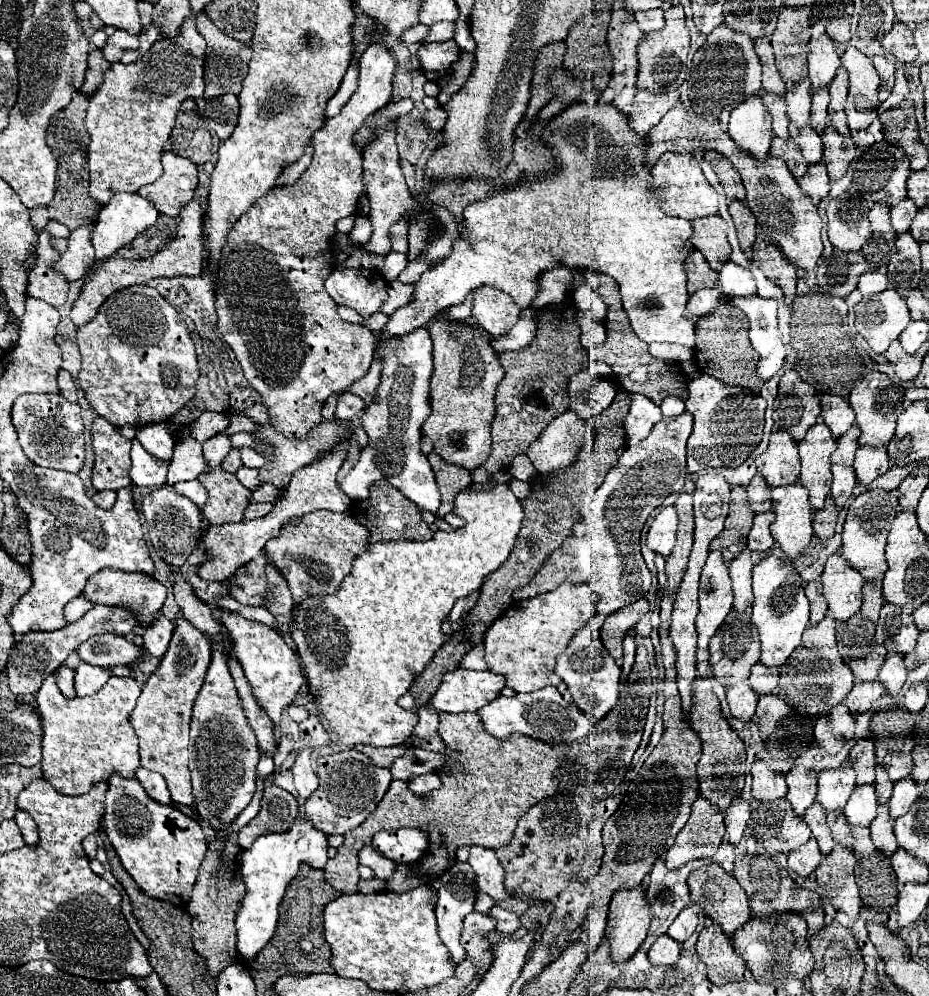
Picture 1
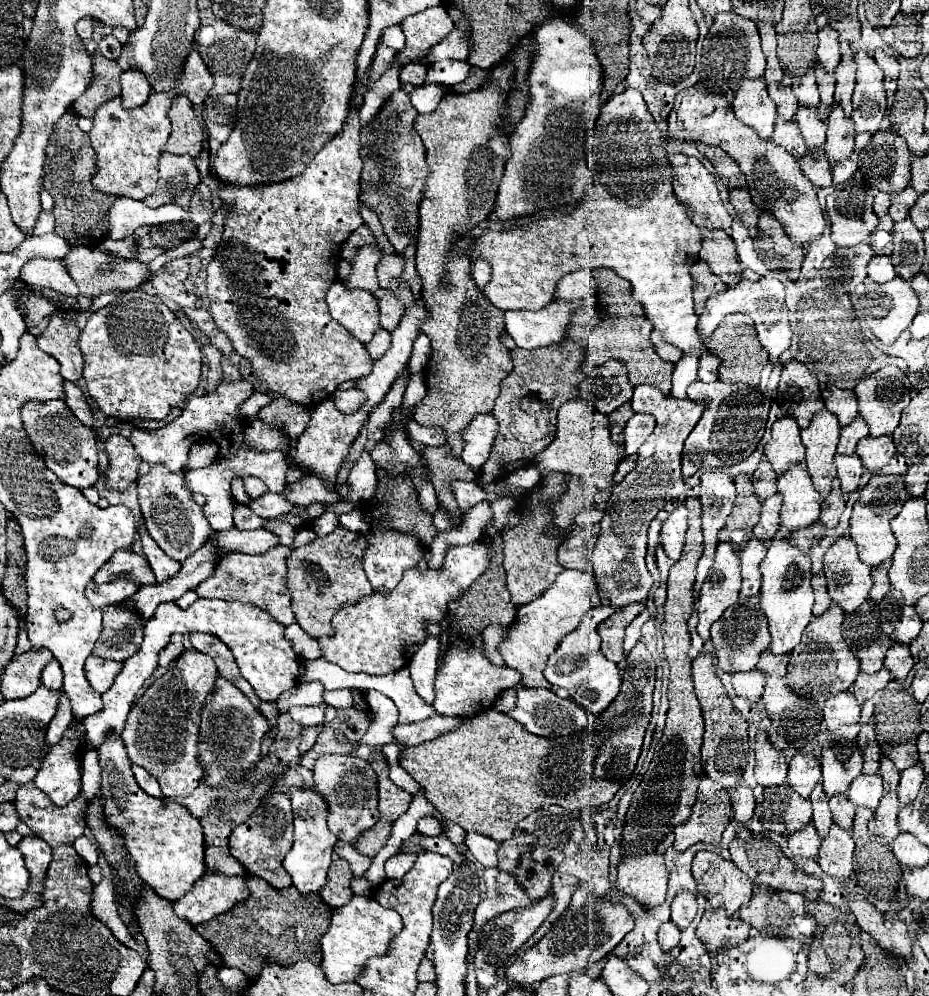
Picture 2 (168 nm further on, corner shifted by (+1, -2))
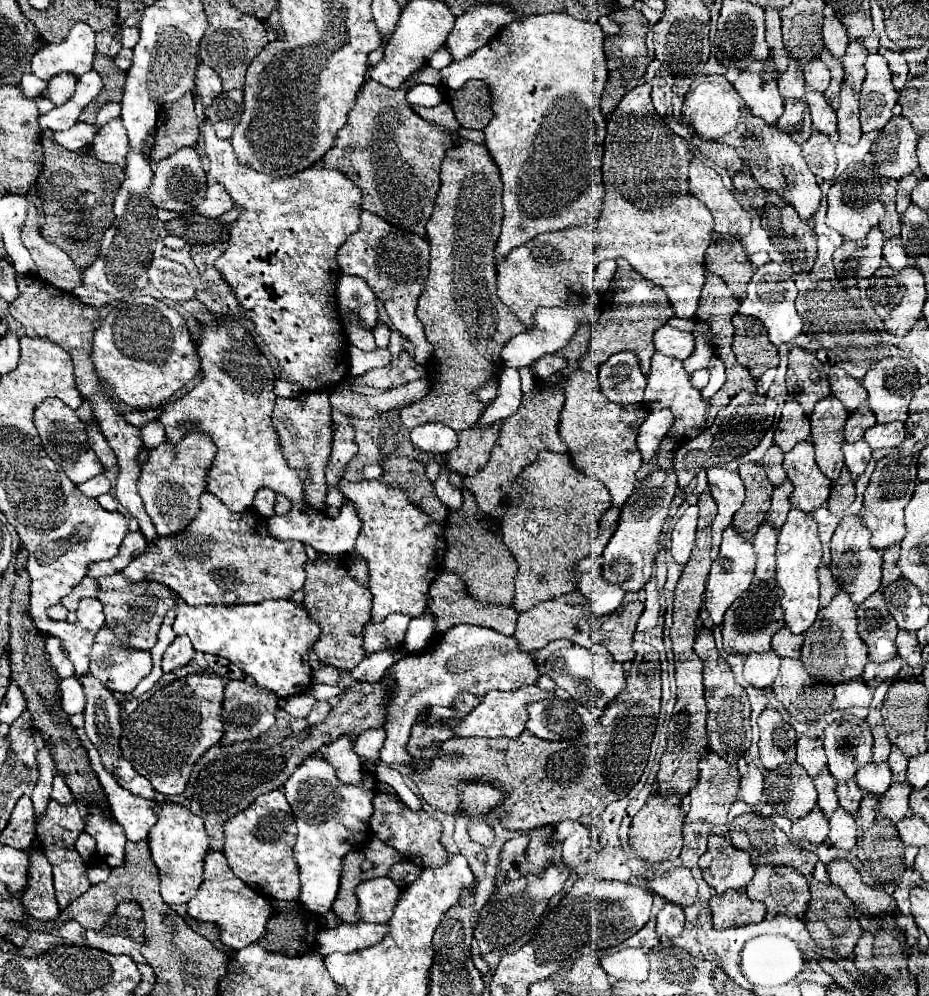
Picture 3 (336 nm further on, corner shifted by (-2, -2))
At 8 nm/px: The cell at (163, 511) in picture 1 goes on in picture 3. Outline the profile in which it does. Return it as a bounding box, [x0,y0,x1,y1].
[137,432,215,536]

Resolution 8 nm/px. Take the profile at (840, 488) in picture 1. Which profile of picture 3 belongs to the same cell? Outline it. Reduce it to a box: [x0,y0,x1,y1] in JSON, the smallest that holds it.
[843,440,871,478]

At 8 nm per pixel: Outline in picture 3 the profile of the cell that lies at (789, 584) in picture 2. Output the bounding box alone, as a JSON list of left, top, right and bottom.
[777,508,821,634]

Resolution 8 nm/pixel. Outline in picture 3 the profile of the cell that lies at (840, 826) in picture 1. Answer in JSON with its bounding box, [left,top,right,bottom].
[837,780,863,816]

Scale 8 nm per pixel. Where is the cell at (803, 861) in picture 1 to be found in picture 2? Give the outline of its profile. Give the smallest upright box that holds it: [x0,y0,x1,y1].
[788,824,820,858]

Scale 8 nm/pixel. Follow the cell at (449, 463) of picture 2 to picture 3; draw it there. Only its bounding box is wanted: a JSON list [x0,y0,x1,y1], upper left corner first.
[445,420,503,476]

